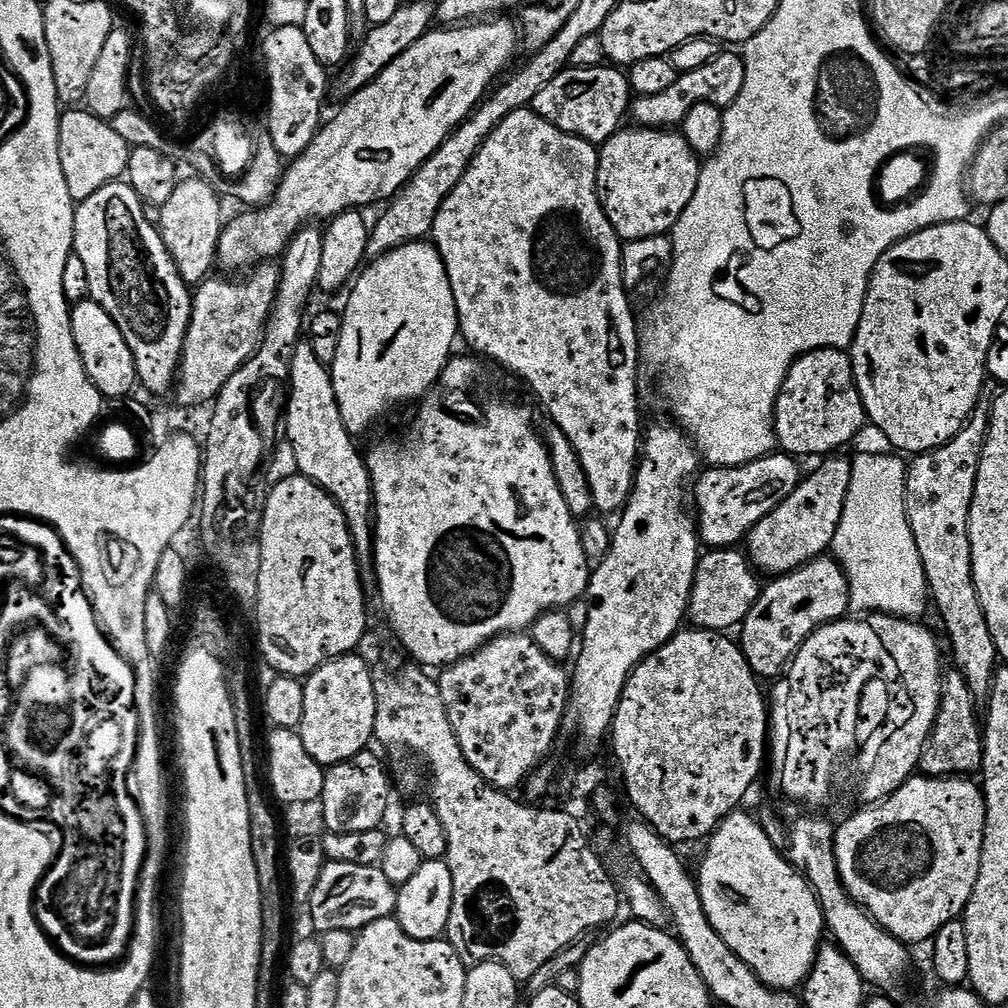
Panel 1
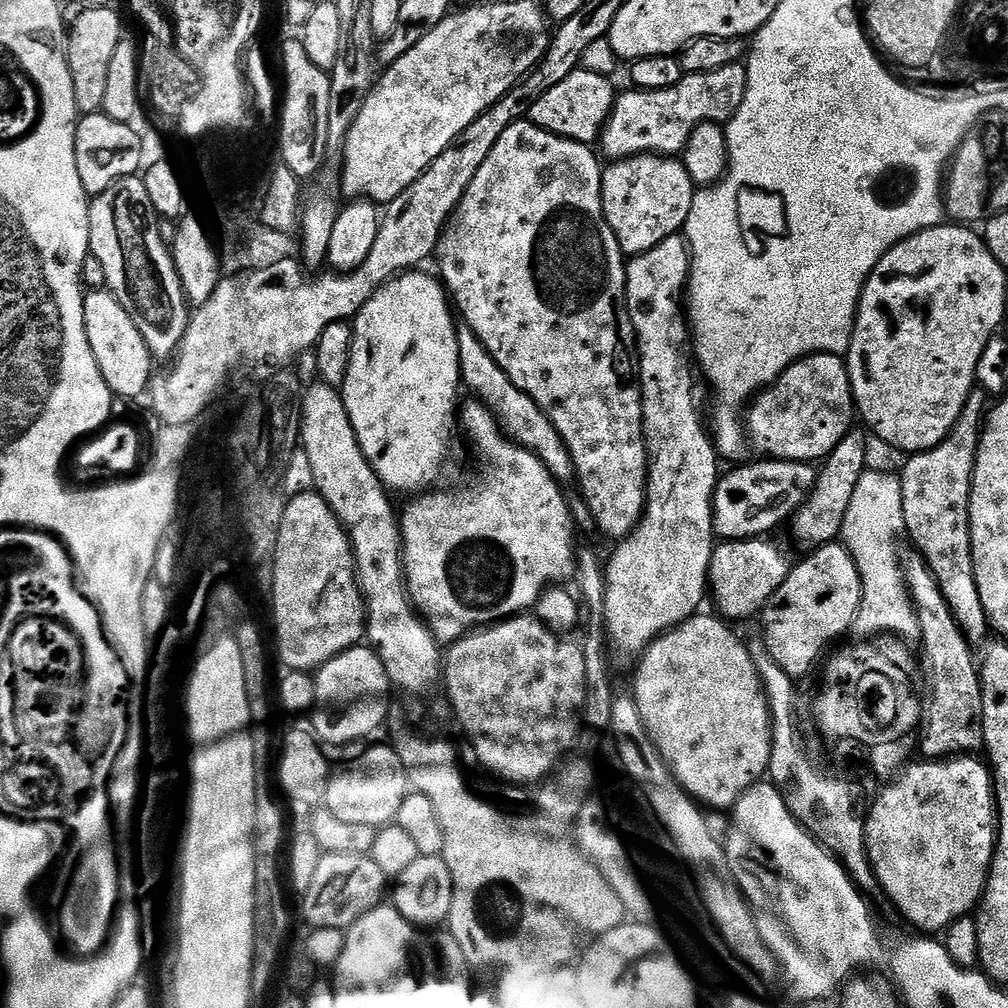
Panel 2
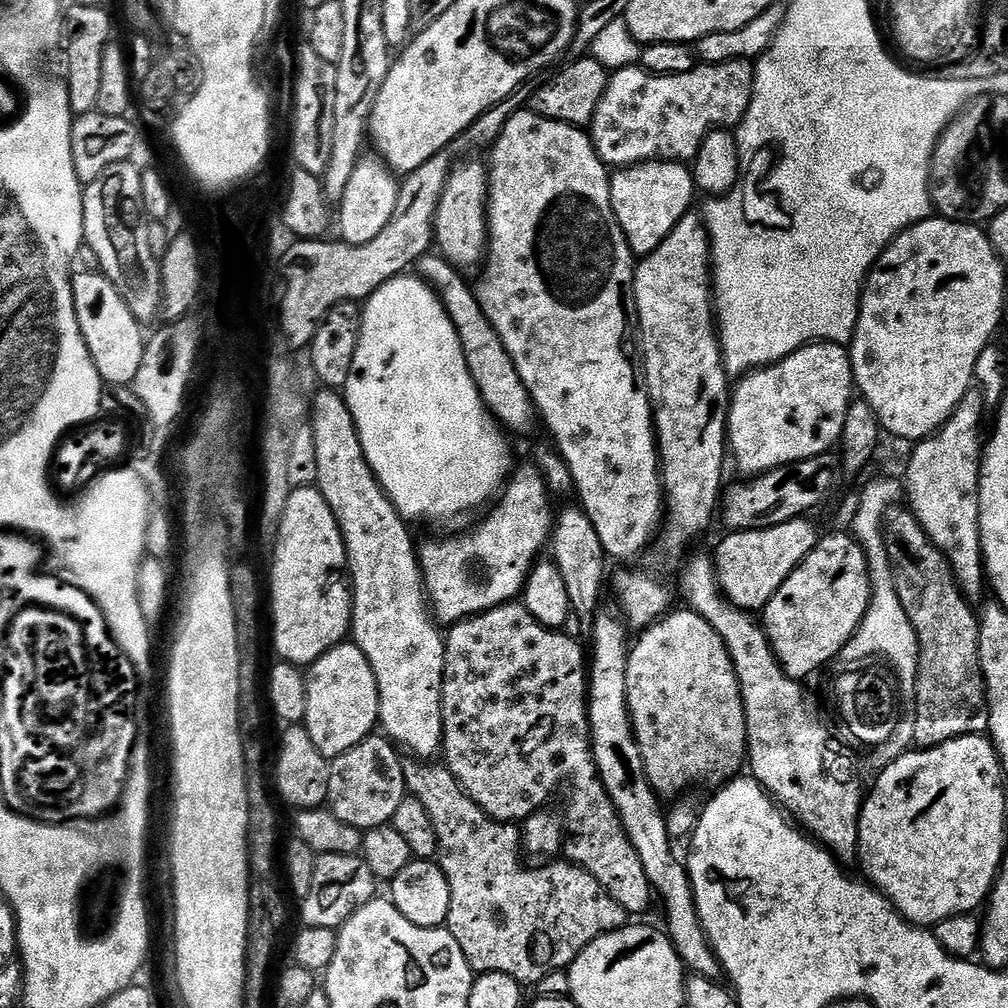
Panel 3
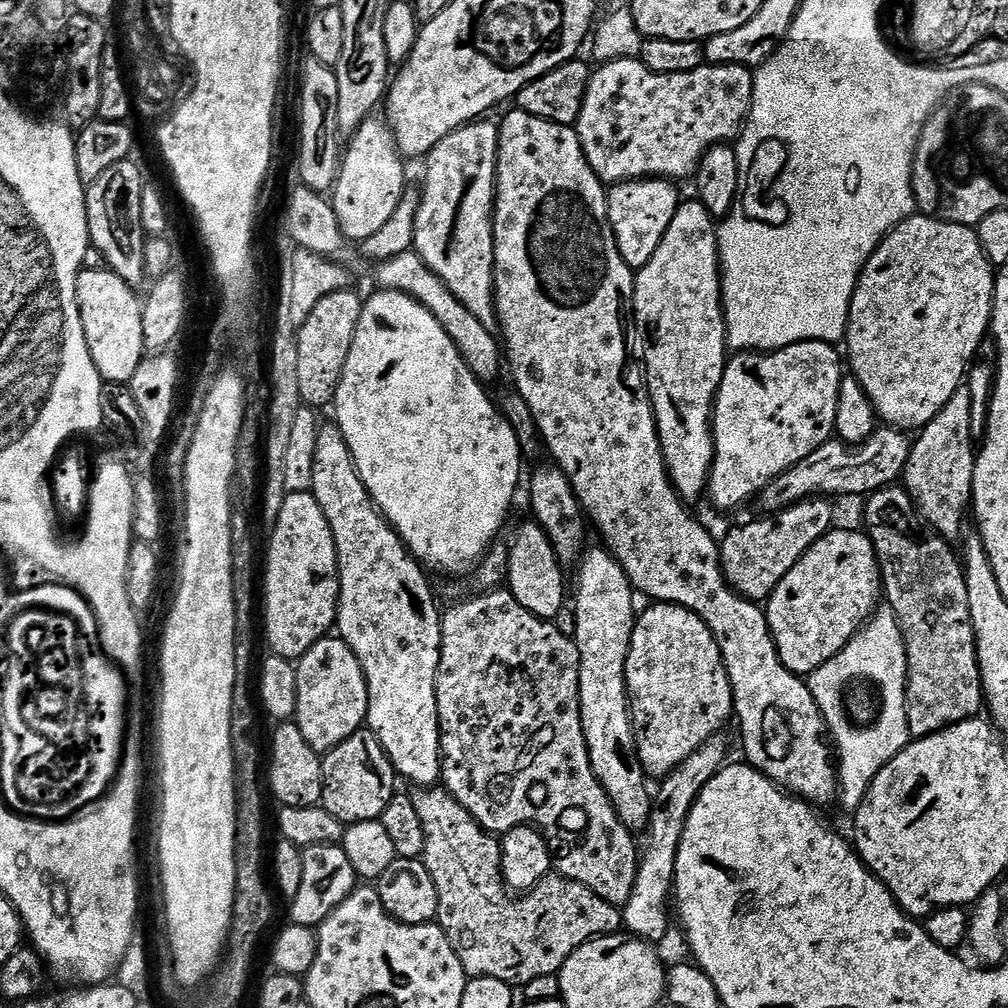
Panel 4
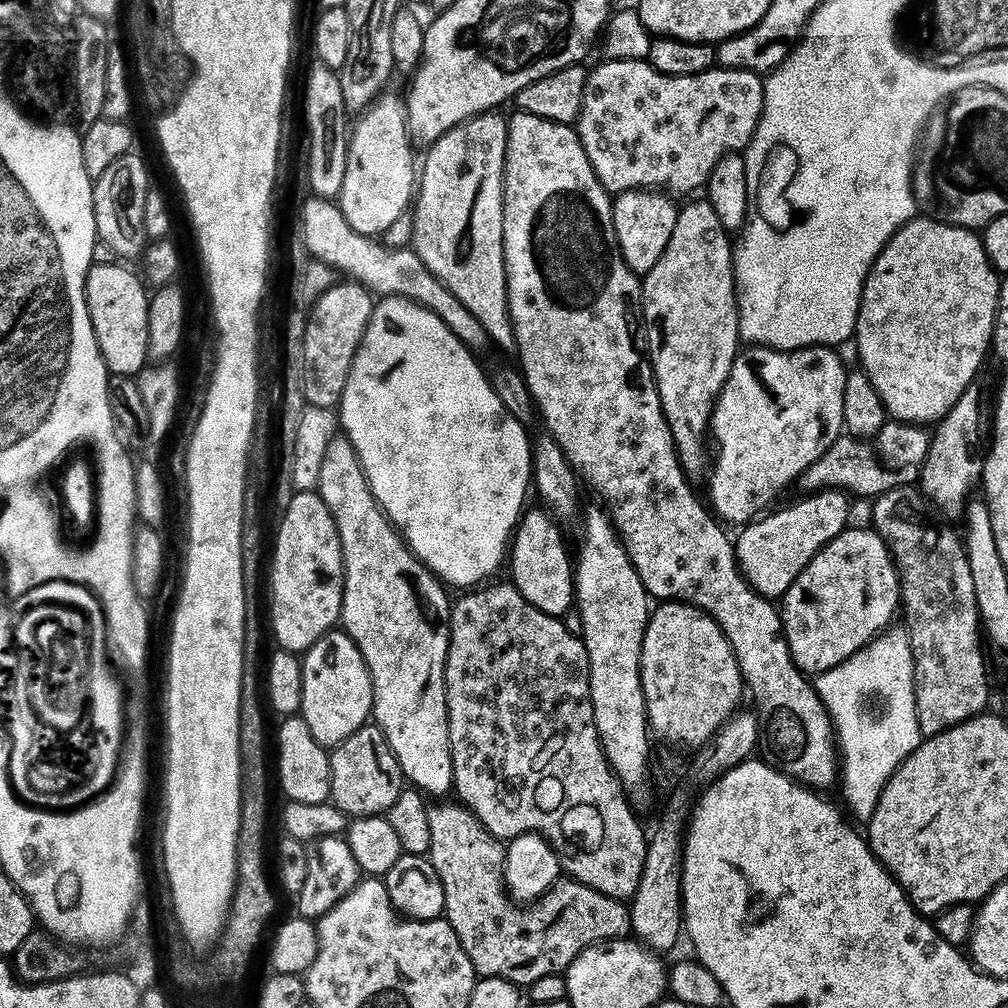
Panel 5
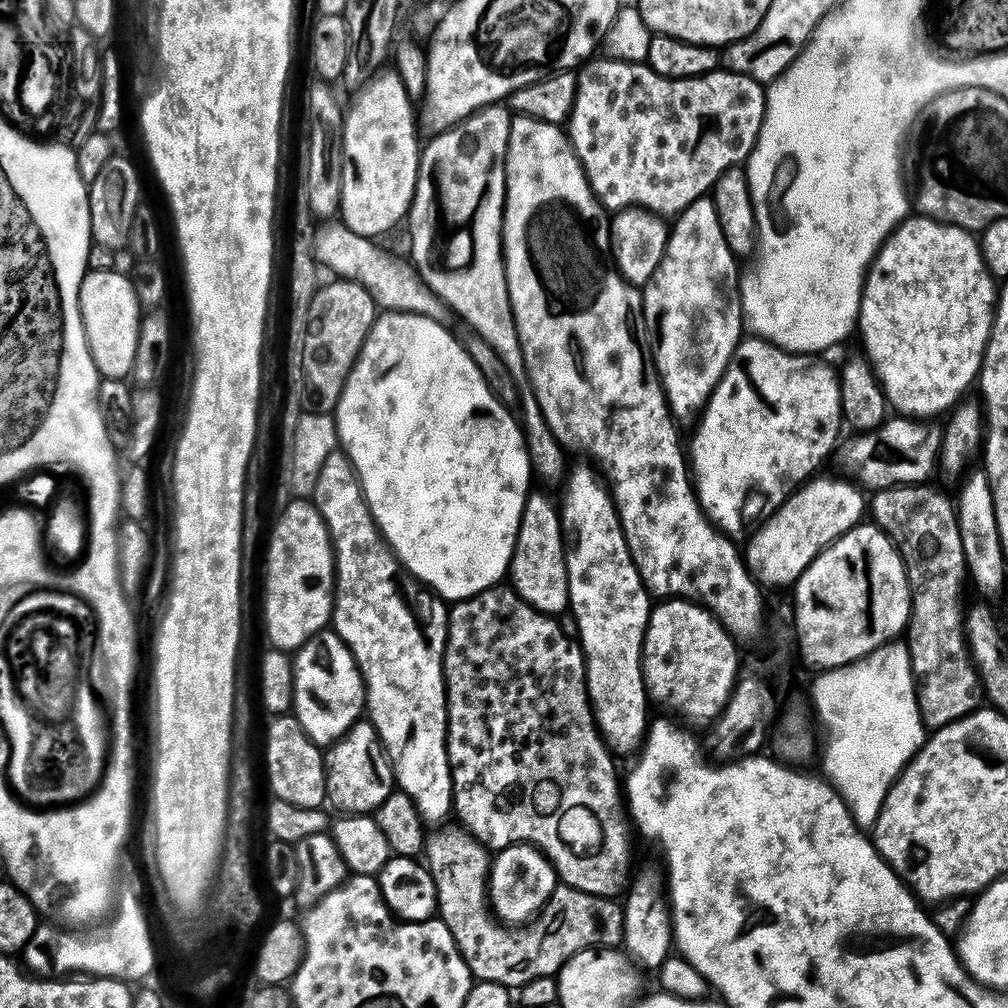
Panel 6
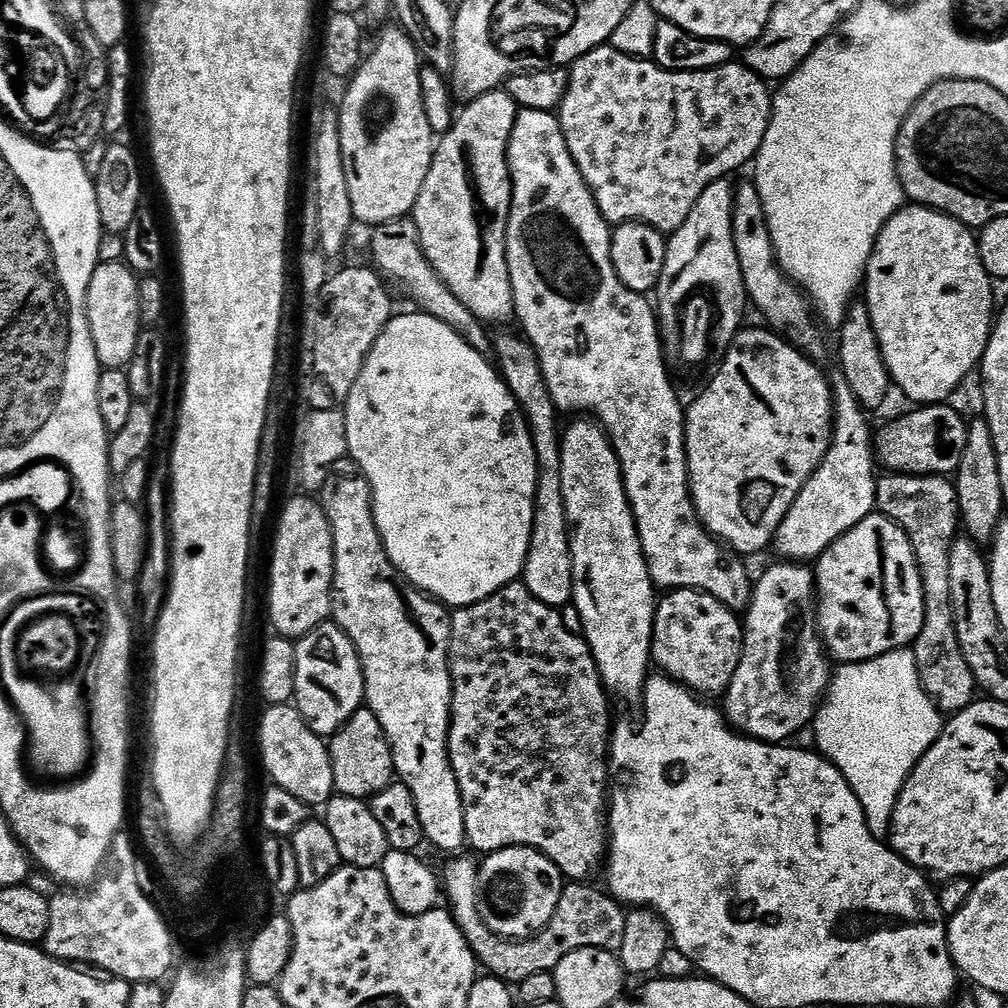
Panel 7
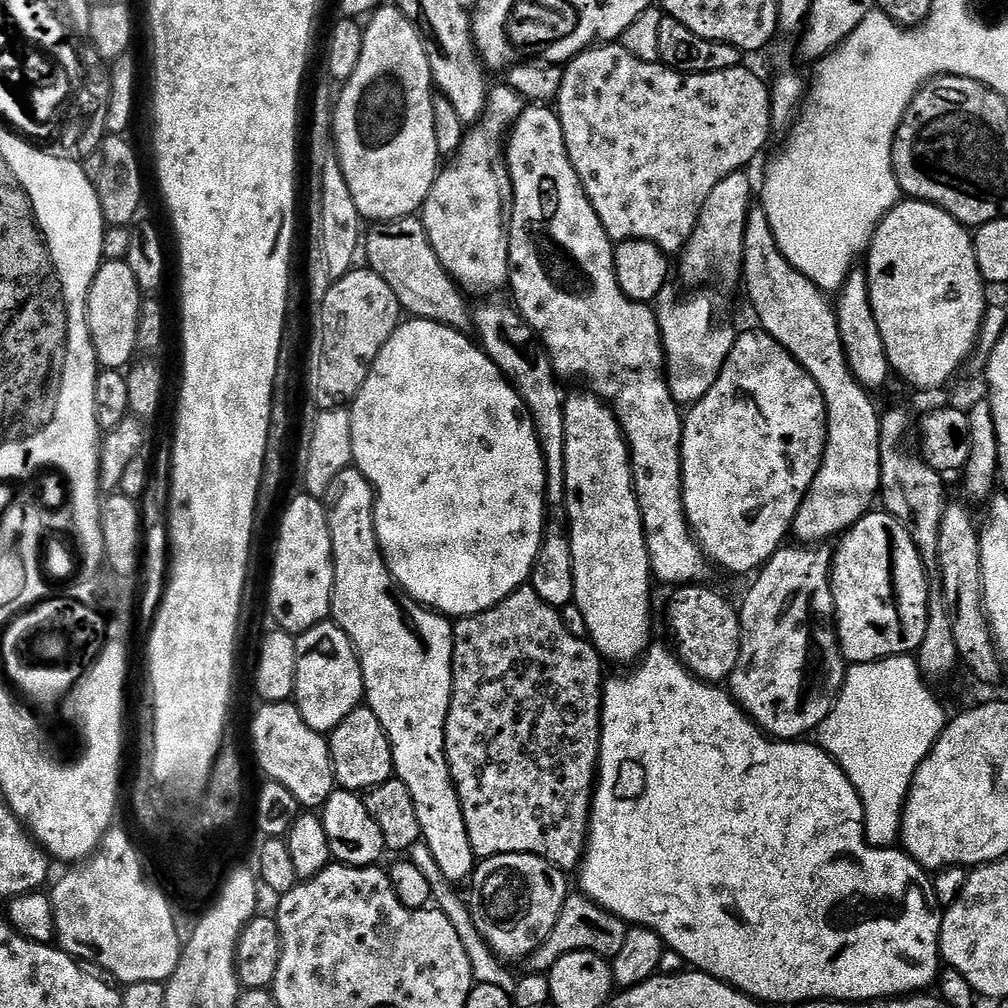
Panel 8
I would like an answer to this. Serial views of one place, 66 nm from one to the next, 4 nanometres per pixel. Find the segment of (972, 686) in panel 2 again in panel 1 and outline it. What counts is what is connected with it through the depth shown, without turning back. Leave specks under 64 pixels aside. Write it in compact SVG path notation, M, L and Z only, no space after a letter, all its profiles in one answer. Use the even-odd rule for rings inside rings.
M959 671L950 672L944 676L944 692L940 696L938 718L928 735L919 767L923 775L937 778L956 778L961 774L979 773L984 762L982 726L976 722L977 697L972 695L966 678Z

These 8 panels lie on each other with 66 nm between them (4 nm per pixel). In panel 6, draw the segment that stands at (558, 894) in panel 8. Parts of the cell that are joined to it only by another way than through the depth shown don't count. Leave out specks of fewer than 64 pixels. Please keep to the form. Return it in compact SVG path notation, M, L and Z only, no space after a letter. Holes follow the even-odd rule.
M531 846L507 848L495 857L488 877L488 899L497 921L505 926L524 926L536 920L551 902L558 887L555 868L543 852Z

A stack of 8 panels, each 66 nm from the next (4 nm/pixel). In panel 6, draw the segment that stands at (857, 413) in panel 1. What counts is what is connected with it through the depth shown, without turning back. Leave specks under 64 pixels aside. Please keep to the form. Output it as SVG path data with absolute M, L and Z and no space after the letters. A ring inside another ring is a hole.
M745 338L736 347L734 358L722 378L722 382L717 386L712 399L708 401L708 407L704 409L699 417L698 425L700 429L696 432L696 437L690 444L690 468L694 473L694 487L703 508L705 516L729 538L744 536L755 533L757 529L768 523L773 515L792 497L792 493L801 486L809 483L817 475L816 472L824 464L824 459L836 448L836 443L840 440L840 424L845 423L844 411L842 410L842 394L840 393L840 378L837 369L831 368L828 364L823 364L823 359L812 354L797 354L795 352L783 352L777 344L773 344L759 338Z

